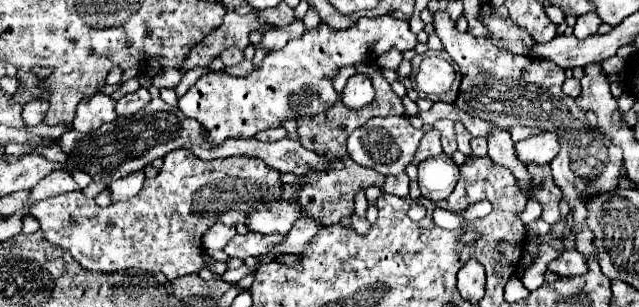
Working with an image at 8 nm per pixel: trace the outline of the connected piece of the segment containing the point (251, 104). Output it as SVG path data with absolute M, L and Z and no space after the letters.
M379 16L379 18L359 18L351 28L347 30L335 30L327 24L319 24L317 28L305 32L297 40L289 40L285 48L269 52L261 64L259 70L253 70L245 78L235 78L223 72L211 72L203 78L199 78L185 96L179 98L179 110L185 112L185 116L199 120L209 130L209 140L213 144L223 142L225 138L255 138L263 130L281 128L285 120L295 120L297 116L315 116L325 112L335 104L335 88L333 78L335 74L345 66L357 66L359 62L375 62L381 54L389 50L405 52L409 48L415 48L417 38L409 30L407 20L397 20L391 16Z

